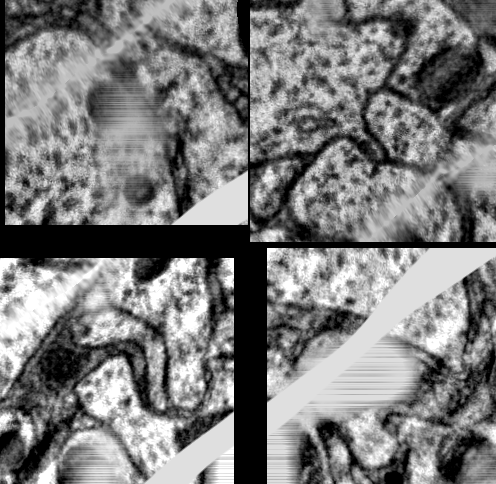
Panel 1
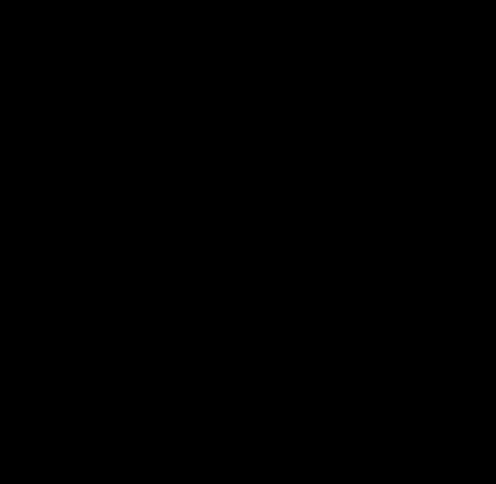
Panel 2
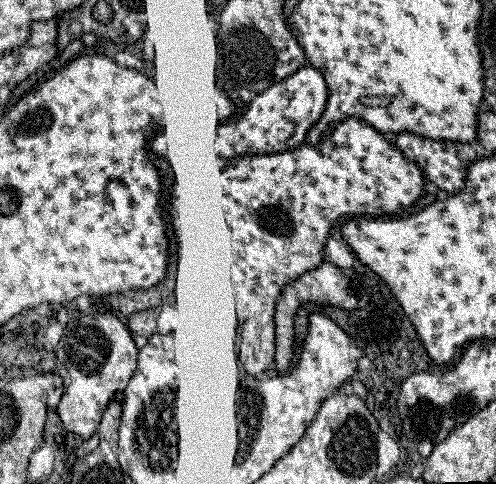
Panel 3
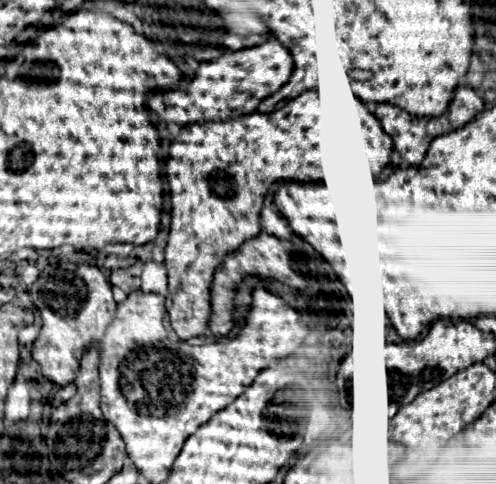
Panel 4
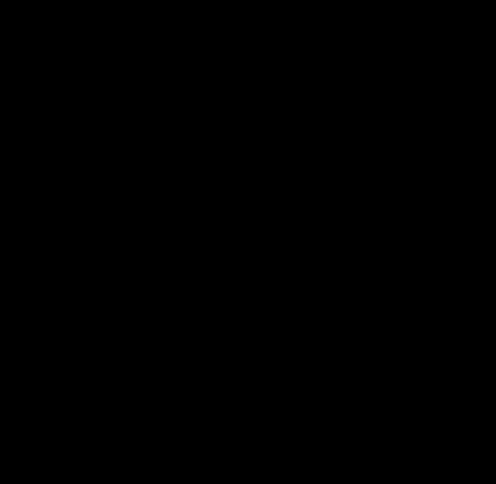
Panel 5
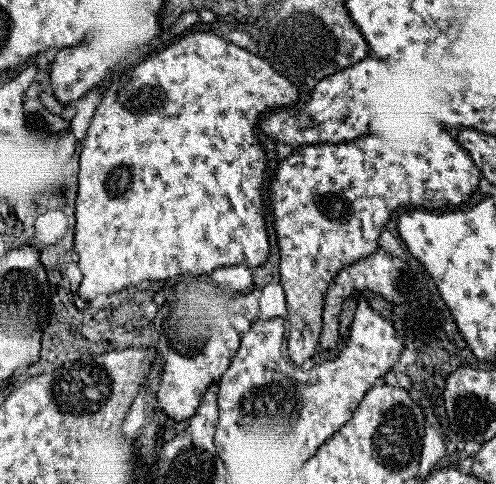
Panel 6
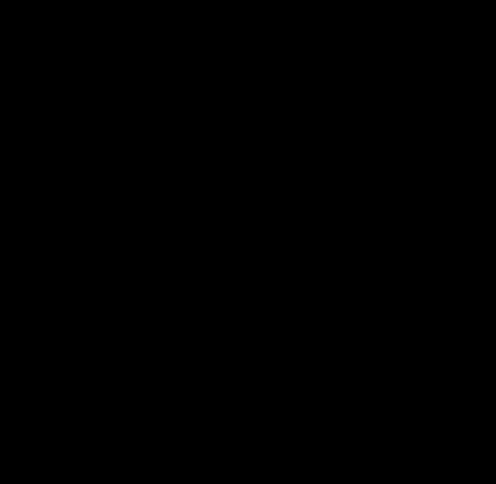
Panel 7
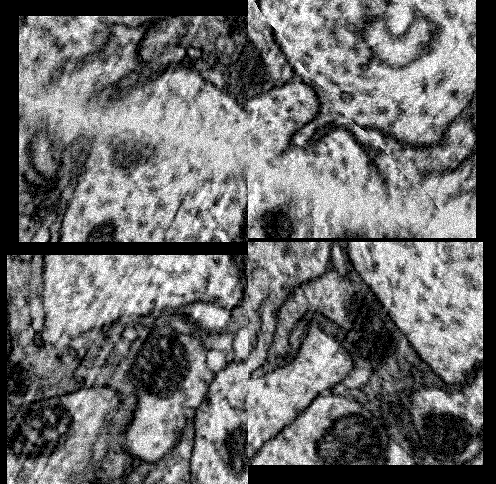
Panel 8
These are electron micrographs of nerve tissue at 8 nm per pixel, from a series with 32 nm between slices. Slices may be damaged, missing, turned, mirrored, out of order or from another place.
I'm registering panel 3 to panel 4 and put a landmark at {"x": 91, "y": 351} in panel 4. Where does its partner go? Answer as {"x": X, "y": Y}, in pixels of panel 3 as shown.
{"x": 114, "y": 406}

